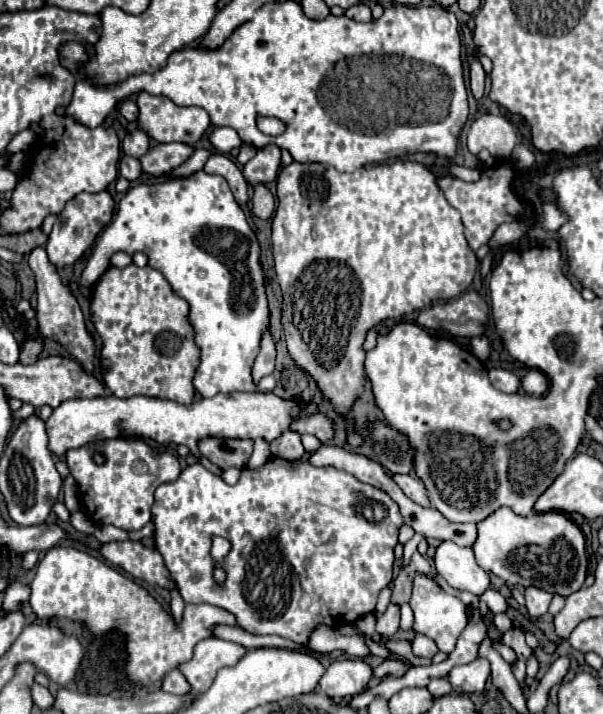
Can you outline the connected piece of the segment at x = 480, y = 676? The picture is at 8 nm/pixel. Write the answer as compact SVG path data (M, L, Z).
M478 657L468 665L456 665L448 681L456 693L480 693L488 677L490 677L490 663L488 659Z

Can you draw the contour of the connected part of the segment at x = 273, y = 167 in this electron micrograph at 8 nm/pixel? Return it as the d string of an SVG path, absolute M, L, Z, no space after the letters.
M276 145L262 147L244 167L244 179L248 185L258 185L258 183L270 183L276 179L280 169L280 149Z

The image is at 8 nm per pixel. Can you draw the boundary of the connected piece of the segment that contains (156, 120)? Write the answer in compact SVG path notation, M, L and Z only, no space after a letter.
M142 91L138 95L136 103L138 103L138 109L140 109L138 123L148 133L148 137L154 139L156 143L182 141L182 143L188 143L188 145L196 145L210 127L210 117L204 109L200 109L200 107L178 107L176 103L172 103L164 95L150 95L150 93Z

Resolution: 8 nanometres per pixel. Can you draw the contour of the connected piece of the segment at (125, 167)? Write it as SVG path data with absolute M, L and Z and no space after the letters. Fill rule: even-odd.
M124 157L124 159L120 161L118 169L120 169L120 175L126 177L128 181L132 181L132 183L138 181L138 179L144 175L144 171L140 169L140 161L134 159L134 157Z

